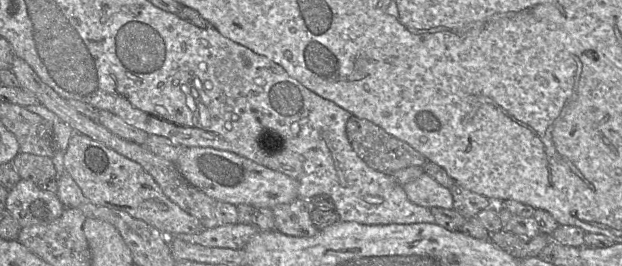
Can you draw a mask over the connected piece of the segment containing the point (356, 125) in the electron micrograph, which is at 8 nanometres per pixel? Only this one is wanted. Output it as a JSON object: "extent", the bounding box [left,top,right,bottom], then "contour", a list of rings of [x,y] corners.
{"extent":[346,115,427,175],"contour":[[[351,115],[346,123],[346,134],[356,154],[376,171],[392,175],[408,167],[423,167],[427,162],[409,144],[366,119]]]}

